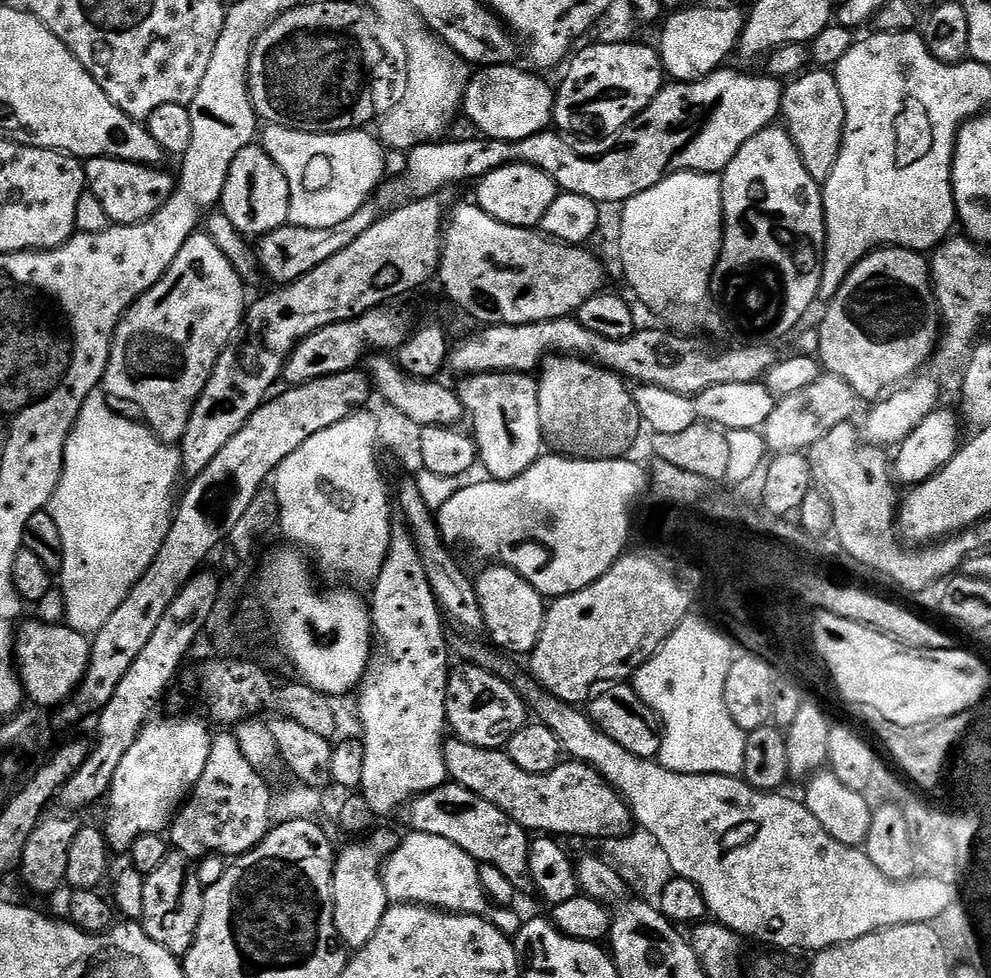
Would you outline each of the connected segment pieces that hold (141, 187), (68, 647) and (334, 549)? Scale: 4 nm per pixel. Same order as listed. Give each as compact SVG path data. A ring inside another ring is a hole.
M105 156L91 157L84 164L84 183L87 191L102 202L112 224L141 224L152 217L172 197L174 180L159 167L115 160Z
M26 620L16 629L16 670L20 673L25 697L40 708L55 709L80 687L88 669L92 645L85 633L63 623L43 624L40 620Z
M361 410L342 418L342 422L334 422L334 426L326 426L326 430L318 430L314 438L306 438L306 442L302 442L302 446L298 446L298 450L294 450L282 465L282 528L284 524L284 536L288 539L285 541L307 553L314 564L316 559L315 567L318 572L320 567L321 574L328 580L353 580L356 584L367 585L376 581L384 565L394 531L394 504L380 477L376 450L374 418L367 410Z

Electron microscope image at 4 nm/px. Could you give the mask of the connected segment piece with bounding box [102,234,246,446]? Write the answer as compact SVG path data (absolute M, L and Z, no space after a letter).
M197 234L188 239L186 246L182 246L182 250L178 250L178 258L174 258L170 270L166 270L164 277L150 290L146 290L146 294L142 294L136 299L126 310L124 317L118 322L116 333L112 339L112 345L110 346L110 358L106 362L106 370L104 371L102 381L103 391L107 393L113 401L125 400L126 403L133 404L133 406L141 412L139 415L142 417L143 423L152 429L152 433L157 436L163 444L169 446L179 445L182 434L186 434L186 422L190 418L192 408L196 404L196 399L202 394L202 390L206 386L206 382L210 378L210 374L214 370L214 366L218 362L222 350L234 339L237 333L239 333L246 311L244 288L246 288L245 281L241 280L240 275L234 270L230 258L226 258L226 254L222 254L222 250L218 250L218 246L214 246L214 242L207 234Z

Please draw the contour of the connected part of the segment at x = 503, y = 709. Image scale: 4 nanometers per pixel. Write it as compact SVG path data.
M467 662L459 666L461 668L453 667L449 671L446 686L446 718L451 735L462 742L470 742L470 746L503 749L510 742L510 738L514 738L514 734L518 734L518 730L522 730L524 725L529 723L530 709L527 703L511 684L507 684L492 672L482 670Z

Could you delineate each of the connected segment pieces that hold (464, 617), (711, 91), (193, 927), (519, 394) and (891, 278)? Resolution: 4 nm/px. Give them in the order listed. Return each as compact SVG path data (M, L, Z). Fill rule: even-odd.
M405 479L406 482L400 488L400 493L395 493L394 500L398 505L398 512L404 515L407 531L412 537L414 546L418 550L418 558L422 562L422 570L426 570L426 582L430 582L430 590L436 601L440 603L440 611L449 621L461 624L463 631L468 634L484 632L484 619L482 618L482 606L478 606L478 594L473 577L467 576L460 569L457 557L451 548L440 537L440 526L434 510L426 506L426 498L422 498L420 488L415 479Z
M728 67L717 68L705 80L665 83L654 98L654 102L650 102L650 106L637 114L625 128L609 136L593 139L591 142L577 142L559 131L545 130L530 138L522 138L518 142L487 138L475 138L476 140L444 138L431 144L419 144L417 148L407 153L408 161L405 162L400 176L394 177L393 180L385 179L373 192L372 197L354 215L346 218L346 222L338 222L338 226L326 230L310 230L289 222L283 228L259 237L254 244L259 271L263 275L265 272L273 280L273 285L292 284L298 278L310 274L314 266L322 266L326 258L334 258L338 250L346 250L346 246L350 246L354 238L366 234L366 230L370 230L370 226L374 226L374 222L378 222L386 214L415 200L435 196L442 192L442 188L450 184L460 184L464 179L478 182L486 174L507 164L534 166L550 174L560 192L582 194L582 198L590 198L601 206L623 205L625 200L634 198L634 194L642 194L642 190L650 190L650 186L658 186L658 182L662 182L667 176L673 176L675 172L723 173L725 166L734 158L734 154L738 154L738 150L742 150L742 146L746 146L746 142L750 142L754 134L773 127L781 119L780 107L785 89L785 85L775 76L767 74L747 76L744 72L735 72Z
M169 851L167 858L162 862L162 866L158 866L158 870L154 870L150 875L144 877L144 885L146 886L146 890L142 894L142 927L144 933L150 938L154 938L154 942L158 942L158 946L166 946L166 950L170 950L170 954L182 958L194 942L204 905L205 885L201 884L196 876L193 861L187 860L181 852Z
M483 372L477 376L466 376L459 381L460 401L464 403L467 419L472 419L471 431L474 433L479 463L493 480L513 480L540 459L545 447L544 435L540 429L538 414L538 380L527 372Z
M885 246L883 248L877 248L869 252L868 255L863 256L863 258L861 258L854 266L854 270L850 270L848 277L842 282L838 294L834 294L834 298L827 301L825 308L828 309L824 312L824 321L818 325L818 331L820 334L818 359L825 373L844 379L845 382L852 387L853 391L861 401L875 401L877 398L883 397L889 390L895 389L901 382L907 381L909 378L917 375L917 373L927 365L924 364L927 360L929 363L930 357L937 351L940 343L942 321L936 307L936 297L932 291L930 264L921 253L912 252L909 248L890 248Z

